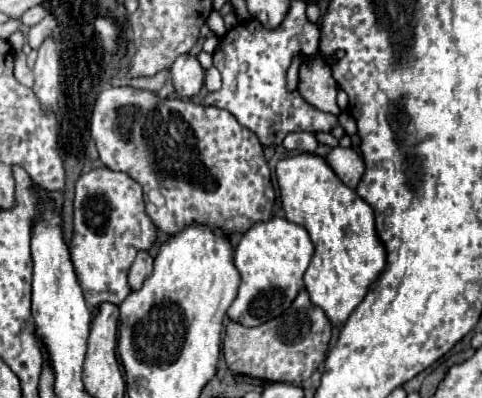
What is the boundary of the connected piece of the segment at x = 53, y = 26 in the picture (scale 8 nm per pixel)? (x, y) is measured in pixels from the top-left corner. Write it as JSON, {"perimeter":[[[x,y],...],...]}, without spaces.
{"perimeter":[[[45,17],[41,23],[33,25],[29,29],[29,35],[27,35],[27,43],[33,47],[33,49],[39,49],[39,45],[53,33],[57,31],[57,21],[53,21],[53,17]]]}

